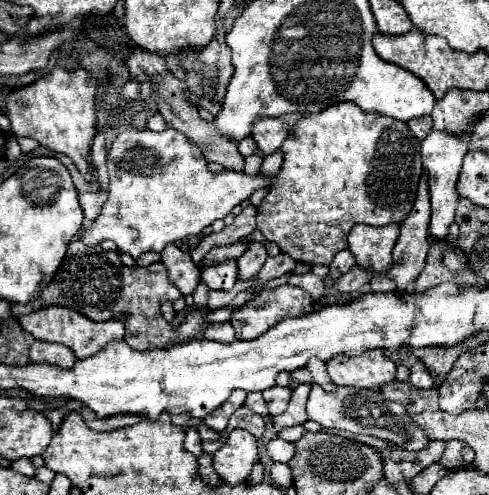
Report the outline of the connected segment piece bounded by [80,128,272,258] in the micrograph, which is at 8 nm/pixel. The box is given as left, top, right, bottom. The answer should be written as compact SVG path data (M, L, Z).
M130 128L122 132L108 152L108 170L110 170L110 190L108 202L104 204L100 216L90 224L90 228L80 232L84 244L100 244L102 240L114 240L120 252L128 252L132 258L138 258L144 252L162 252L166 244L184 240L192 234L202 234L214 220L224 218L232 212L234 206L242 204L260 188L268 188L272 184L270 176L264 174L246 174L232 168L222 168L212 172L204 158L204 152L192 144L182 132L174 128L166 128L162 132L152 130L136 130Z

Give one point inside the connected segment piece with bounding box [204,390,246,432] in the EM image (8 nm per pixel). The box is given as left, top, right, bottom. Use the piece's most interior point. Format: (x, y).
(218, 421)

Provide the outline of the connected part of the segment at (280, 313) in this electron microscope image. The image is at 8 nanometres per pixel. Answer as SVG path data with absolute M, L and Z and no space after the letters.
M282 284L282 286L272 288L272 290L262 290L248 304L244 304L238 310L234 310L230 322L234 324L234 330L236 330L238 338L242 338L242 340L254 340L256 336L262 336L268 328L272 328L272 324L278 324L280 320L284 320L288 316L308 314L312 310L314 310L314 300L302 288L296 288L292 284Z

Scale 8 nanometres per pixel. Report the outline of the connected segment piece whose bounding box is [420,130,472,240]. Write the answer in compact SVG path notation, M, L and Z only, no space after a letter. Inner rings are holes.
M432 130L424 142L420 144L420 156L424 162L424 168L428 170L430 178L430 198L432 198L432 220L430 220L430 236L434 240L444 240L448 236L450 224L454 222L456 206L458 206L458 192L456 192L456 182L458 182L458 172L462 168L462 158L468 152L468 138L472 134L448 134L448 132L436 132Z

